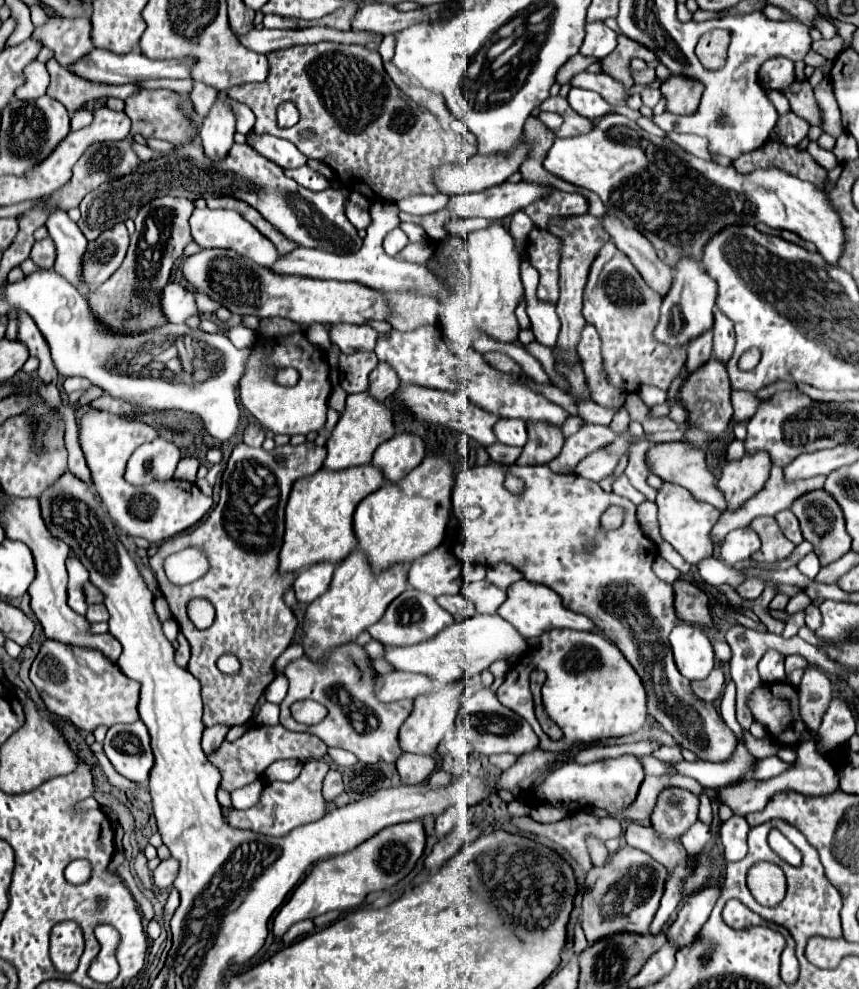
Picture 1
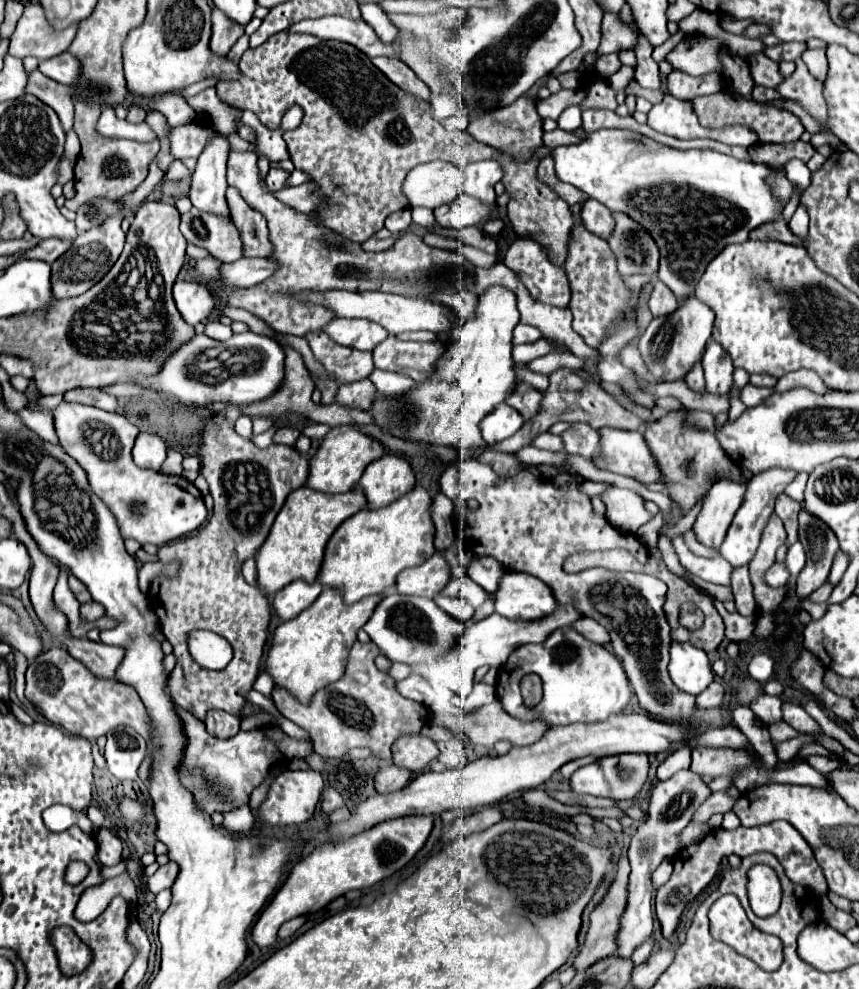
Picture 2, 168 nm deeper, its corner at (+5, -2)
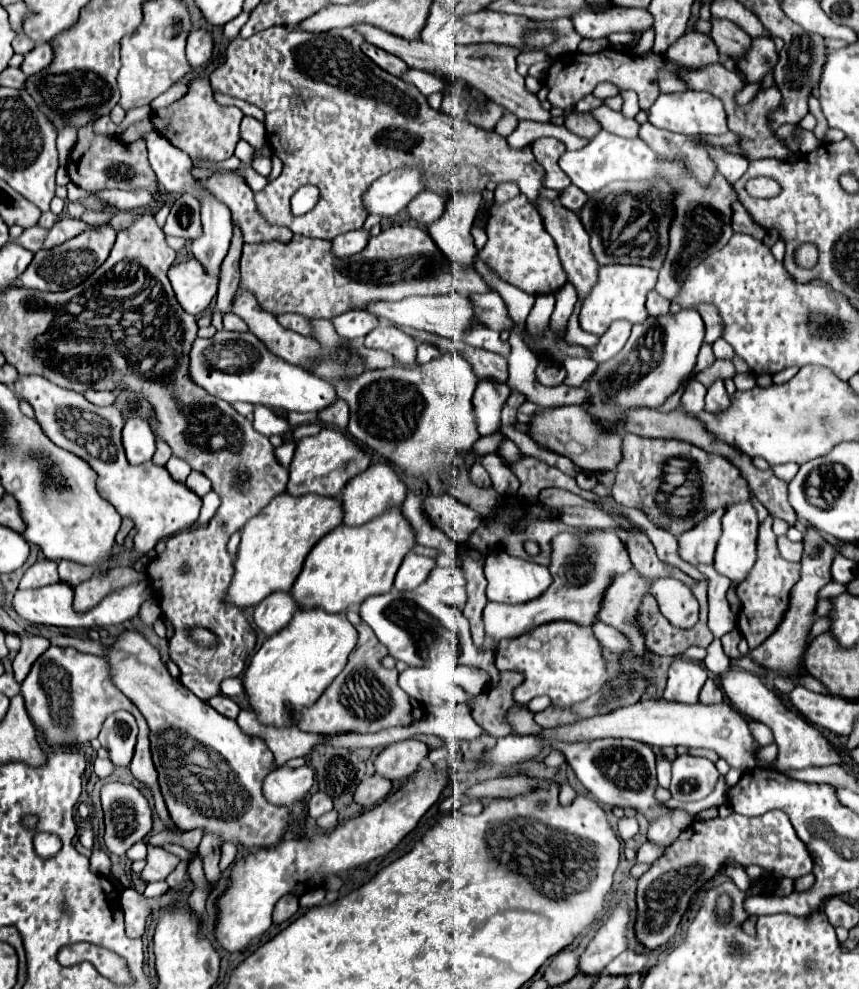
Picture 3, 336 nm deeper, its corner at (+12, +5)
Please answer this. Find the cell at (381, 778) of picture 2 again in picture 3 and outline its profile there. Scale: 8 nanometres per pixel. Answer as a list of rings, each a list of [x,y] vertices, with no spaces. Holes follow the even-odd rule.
[[[373,774],[359,782],[355,790],[355,802],[359,802],[363,808],[373,808],[377,802],[387,798],[391,792],[391,780],[387,780],[381,774]]]

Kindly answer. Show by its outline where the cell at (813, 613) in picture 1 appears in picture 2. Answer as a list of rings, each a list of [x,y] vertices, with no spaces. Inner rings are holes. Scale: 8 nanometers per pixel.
[[[804,601],[802,603],[804,605],[804,609],[812,615],[812,619],[820,619],[822,615],[824,615],[824,611],[828,609],[828,601],[824,601],[824,603],[812,603],[812,601]]]

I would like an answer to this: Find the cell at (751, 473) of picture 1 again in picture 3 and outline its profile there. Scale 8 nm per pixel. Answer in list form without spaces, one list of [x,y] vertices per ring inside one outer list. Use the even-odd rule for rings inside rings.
[[[725,508],[713,510],[703,522],[679,536],[679,556],[689,564],[711,564],[717,540],[721,536],[721,516]]]

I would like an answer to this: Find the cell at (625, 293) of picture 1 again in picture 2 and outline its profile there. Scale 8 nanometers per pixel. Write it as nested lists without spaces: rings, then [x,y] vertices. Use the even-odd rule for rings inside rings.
[[[582,223],[580,227],[576,227],[576,239],[572,239],[572,247],[568,247],[568,263],[564,263],[564,269],[572,291],[572,301],[568,305],[568,309],[574,315],[572,329],[578,335],[582,335],[584,343],[598,349],[612,321],[624,315],[624,311],[628,311],[630,291],[622,283],[622,277],[616,269],[616,259],[608,243],[598,235],[592,235],[588,229],[584,229]]]

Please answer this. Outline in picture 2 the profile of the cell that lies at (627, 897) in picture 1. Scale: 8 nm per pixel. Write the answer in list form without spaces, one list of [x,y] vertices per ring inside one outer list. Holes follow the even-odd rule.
[[[622,855],[622,859],[618,861],[618,867],[616,867],[616,879],[614,879],[608,895],[590,915],[590,929],[588,929],[586,941],[572,963],[572,967],[576,971],[584,971],[592,963],[606,959],[608,955],[614,955],[616,935],[620,929],[618,919],[626,907],[628,873],[630,873],[628,859],[626,859],[626,855]]]

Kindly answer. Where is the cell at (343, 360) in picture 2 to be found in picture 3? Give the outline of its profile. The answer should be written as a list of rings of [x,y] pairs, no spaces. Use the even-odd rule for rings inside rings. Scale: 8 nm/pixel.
[[[285,314],[285,316],[277,316],[279,324],[301,334],[301,336],[309,336],[313,338],[315,330],[313,330],[313,324],[311,324],[311,318],[305,318],[305,316],[297,316],[297,314]]]

